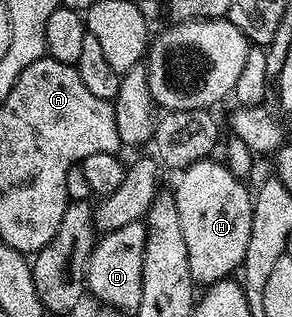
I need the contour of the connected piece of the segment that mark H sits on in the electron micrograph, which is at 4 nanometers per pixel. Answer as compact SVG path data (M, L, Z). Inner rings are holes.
M209 159L198 160L197 163L189 165L188 168L182 169L178 173L179 181L173 185L173 191L175 194L175 201L177 202L177 215L181 218L181 230L185 237L185 247L189 254L189 274L191 275L191 279L195 281L196 285L206 286L208 284L216 284L219 280L226 280L228 277L232 275L231 272L235 267L237 269L244 263L246 258L246 250L249 248L249 240L250 240L250 228L253 226L253 214L254 214L254 206L252 204L253 201L253 192L250 188L247 189L242 179L234 176L233 173L227 168L226 163L218 164L215 161L211 161Z

